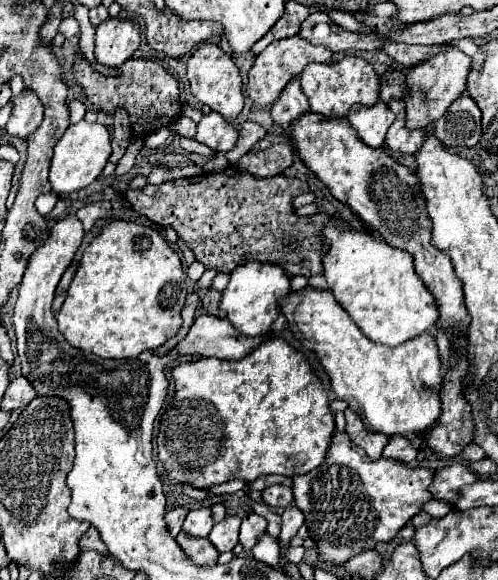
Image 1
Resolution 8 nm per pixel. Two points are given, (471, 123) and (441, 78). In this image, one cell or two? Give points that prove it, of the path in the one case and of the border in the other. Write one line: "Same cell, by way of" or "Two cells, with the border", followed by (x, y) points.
Two cells, with the border (431, 129), (432, 124), (435, 124), (447, 112), (449, 105), (451, 105), (451, 103), (453, 103), (455, 99), (458, 99), (466, 90)

